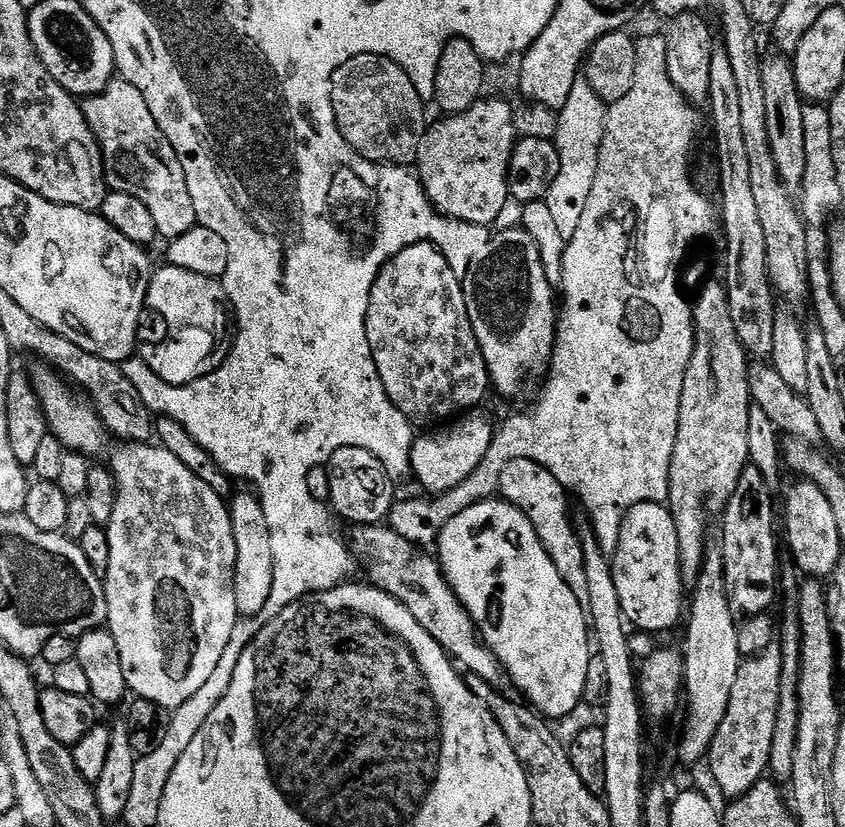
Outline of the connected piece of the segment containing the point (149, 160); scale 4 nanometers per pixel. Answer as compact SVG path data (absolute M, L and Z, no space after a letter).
M113 78L98 94L87 97L82 104L88 129L96 138L105 185L113 192L133 195L142 202L154 218L157 233L165 241L186 234L186 230L197 227L194 202L190 190L186 190L186 174L174 146L162 134L150 106L130 82Z

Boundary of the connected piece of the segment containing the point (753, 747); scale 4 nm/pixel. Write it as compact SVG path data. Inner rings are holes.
M774 642L762 654L747 657L740 663L737 681L727 703L726 717L706 757L713 782L727 798L744 796L759 780L765 779L778 716L778 702L781 701L781 678L782 652L779 643Z

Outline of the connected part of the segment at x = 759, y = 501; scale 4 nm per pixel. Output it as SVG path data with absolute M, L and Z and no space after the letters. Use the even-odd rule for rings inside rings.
M751 466L744 468L722 513L726 598L732 615L737 618L765 615L768 607L778 600L778 569L781 567L780 556L776 553L778 508L772 505L772 492L773 485L762 478L762 470Z

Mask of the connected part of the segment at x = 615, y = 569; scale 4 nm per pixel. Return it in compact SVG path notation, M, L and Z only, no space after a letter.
M654 502L631 508L618 534L618 550L610 559L618 602L622 602L624 619L633 629L668 632L679 620L681 623L686 612L686 585L680 574L678 526L674 526L671 508Z

